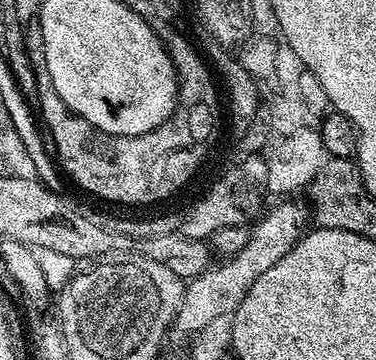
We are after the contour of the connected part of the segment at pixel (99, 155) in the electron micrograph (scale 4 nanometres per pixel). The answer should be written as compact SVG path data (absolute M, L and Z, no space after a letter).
M31 20L25 23L24 31L28 60L31 61L32 71L35 72L40 98L40 122L48 137L56 142L56 162L67 179L70 177L80 189L115 204L121 204L125 199L158 198L159 195L170 193L176 186L186 186L186 175L195 170L195 162L202 157L208 141L215 140L214 129L218 126L218 90L214 87L214 78L210 75L205 60L198 55L199 47L194 42L186 46L190 38L182 42L182 50L174 50L178 58L171 58L172 64L178 62L178 67L174 69L178 77L178 101L169 118L161 122L155 130L143 134L109 134L66 107L60 92L56 92L52 76L48 72L48 60L44 60L44 36L40 24Z

